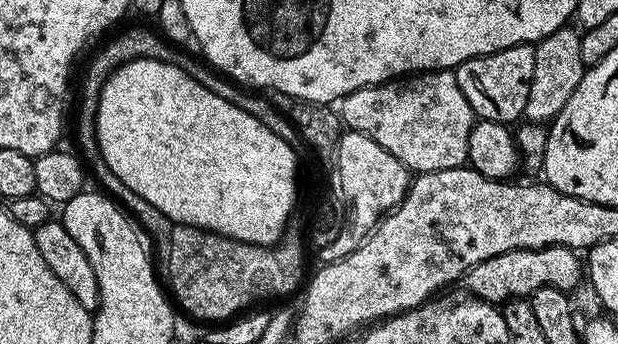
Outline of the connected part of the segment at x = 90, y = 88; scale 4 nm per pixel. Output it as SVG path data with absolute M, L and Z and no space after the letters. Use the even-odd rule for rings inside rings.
M128 27L125 31L119 31L120 30L117 30L115 34L108 37L113 37L113 39L105 38L103 42L99 44L101 47L97 49L96 56L89 61L88 68L84 71L84 80L80 83L80 112L76 115L76 139L80 142L81 149L79 148L79 150L82 152L85 160L92 158L95 160L98 155L96 149L96 128L94 124L96 122L96 100L101 89L104 88L104 80L110 78L113 71L115 71L121 63L129 63L135 59L153 59L154 61L166 61L167 63L178 65L183 71L190 73L190 77L194 77L194 81L206 85L206 89L218 93L218 97L222 97L231 103L236 103L246 113L258 117L270 130L274 133L278 133L278 137L282 137L287 143L296 145L301 142L301 137L294 129L294 125L289 123L288 120L272 106L267 98L259 99L259 97L256 96L259 94L253 93L248 89L241 89L233 80L213 70L203 58L197 57L197 59L195 59L194 56L187 55L187 53L184 52L187 50L169 43L168 40L160 34L159 30L152 28L151 31L148 27Z

